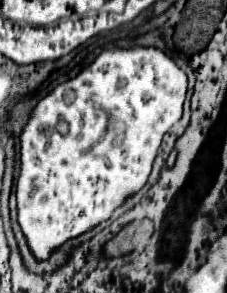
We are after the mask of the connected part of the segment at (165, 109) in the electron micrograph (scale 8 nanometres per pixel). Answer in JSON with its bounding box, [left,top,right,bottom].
[16,46,186,262]

